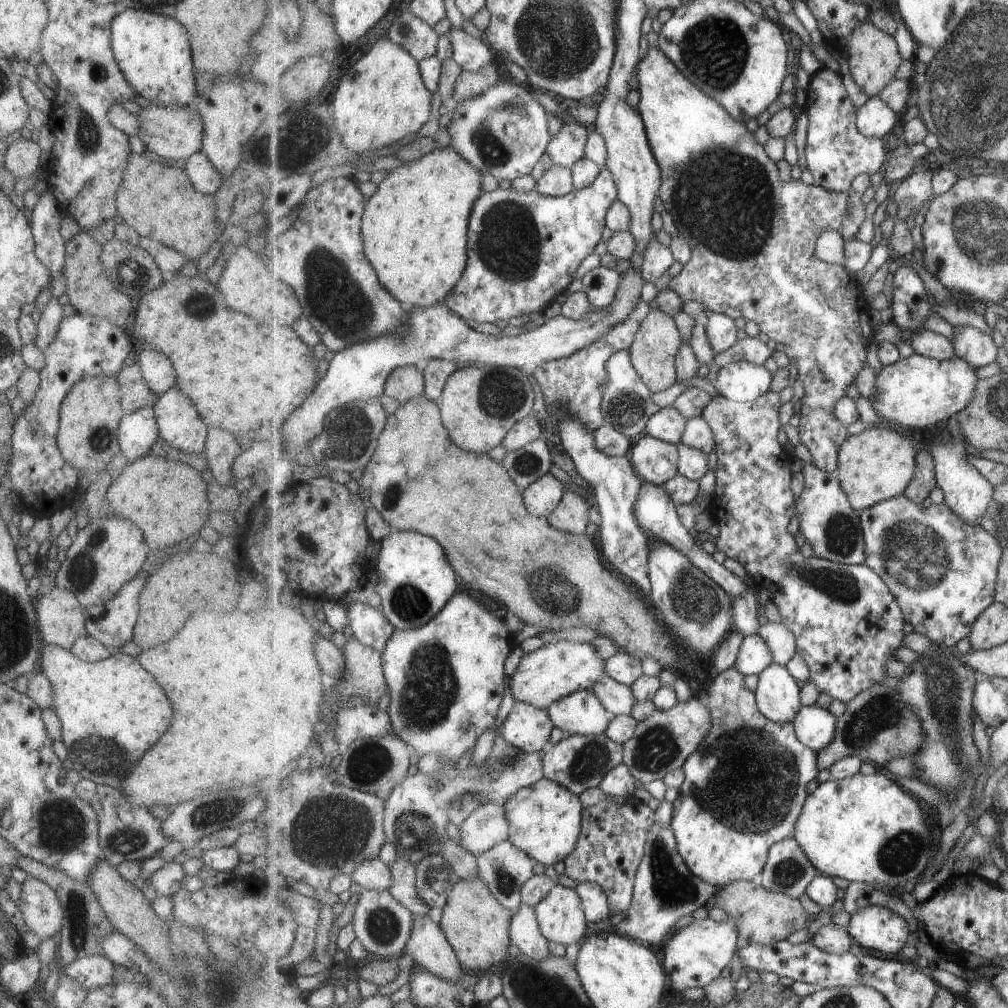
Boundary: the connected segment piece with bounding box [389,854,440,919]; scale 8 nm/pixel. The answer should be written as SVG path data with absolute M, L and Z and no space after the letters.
M399 854L394 863L389 866L393 873L393 884L390 886L389 892L414 915L429 915L434 919L438 917L440 912L433 910L418 893L416 879L418 867Z

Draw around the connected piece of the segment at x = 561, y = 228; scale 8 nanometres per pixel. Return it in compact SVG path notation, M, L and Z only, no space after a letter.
M606 164L602 167L601 174L597 177L597 180L594 180L594 183L590 187L573 189L569 194L562 197L546 197L536 190L528 193L520 193L513 189L503 190L503 188L481 193L479 200L477 200L475 207L473 207L468 228L468 267L465 269L464 275L457 283L456 288L447 295L445 300L446 305L462 319L474 320L475 322L489 322L493 324L497 322L497 320L507 321L512 316L525 318L527 314L535 314L535 312L547 319L544 315L545 308L549 308L549 306L555 302L557 296L566 291L567 286L569 286L569 284L573 282L573 278L576 277L575 272L577 272L577 268L581 266L581 262L583 262L589 254L595 252L595 246L601 242L601 236L603 236L603 230L605 230L606 216L608 215L609 208L611 208L612 204L619 198L620 192L616 185L616 178Z

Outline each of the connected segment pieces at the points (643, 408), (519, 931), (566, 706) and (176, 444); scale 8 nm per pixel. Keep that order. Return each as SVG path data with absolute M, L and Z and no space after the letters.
M621 349L613 353L605 363L608 374L608 381L604 386L603 402L601 410L607 424L611 424L616 429L623 430L630 439L641 437L646 430L649 419L662 408L671 407L679 398L679 395L687 390L689 386L705 386L705 377L697 375L689 381L677 381L672 387L661 392L651 392L650 388L643 382L641 375L637 372L630 355L630 349Z
M521 905L515 911L510 924L510 937L511 943L531 959L540 961L551 954L549 941L541 932L534 906Z
M579 689L560 698L548 709L555 727L567 735L593 736L605 733L613 714L591 689Z
M173 385L154 402L158 436L168 442L176 453L203 452L208 428L199 418L195 405L179 387Z

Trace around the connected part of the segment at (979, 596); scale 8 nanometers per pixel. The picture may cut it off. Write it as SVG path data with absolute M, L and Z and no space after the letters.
M905 494L897 495L893 498L875 503L872 507L862 510L862 527L864 528L864 537L866 540L867 558L864 562L870 566L883 578L889 585L891 592L896 596L897 602L901 605L904 612L906 622L909 622L915 632L928 636L933 642L949 649L955 648L956 644L961 639L968 637L971 634L973 625L979 618L979 615L989 608L996 601L996 582L998 577L998 568L1004 554L1003 544L999 544L999 540L995 536L991 536L987 530L983 530L980 525L972 525L963 517L960 517L952 508L949 508L945 503L932 503L931 505L923 506L922 503L916 503L909 500Z

